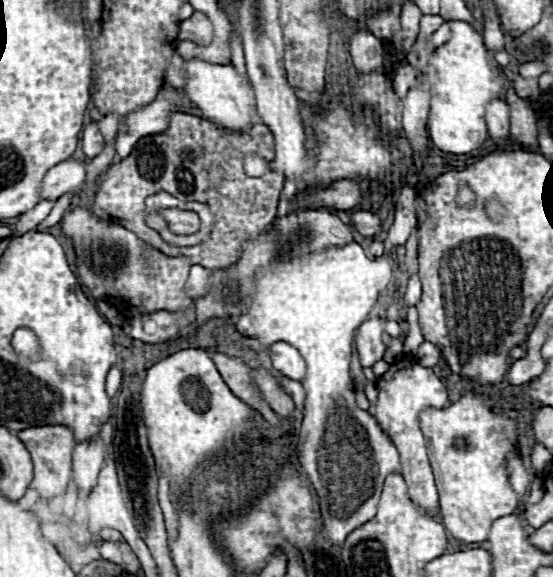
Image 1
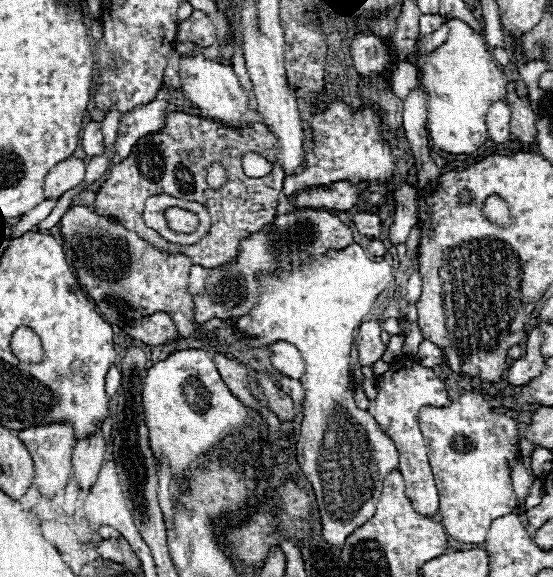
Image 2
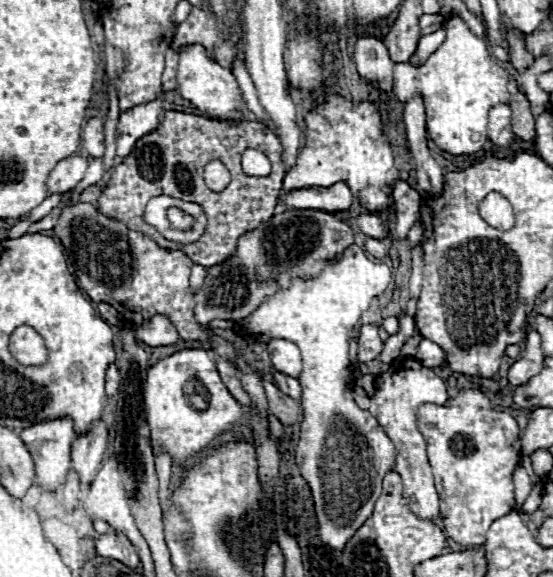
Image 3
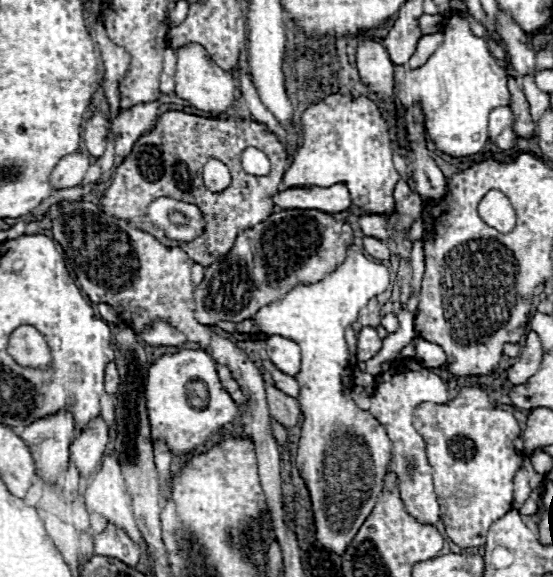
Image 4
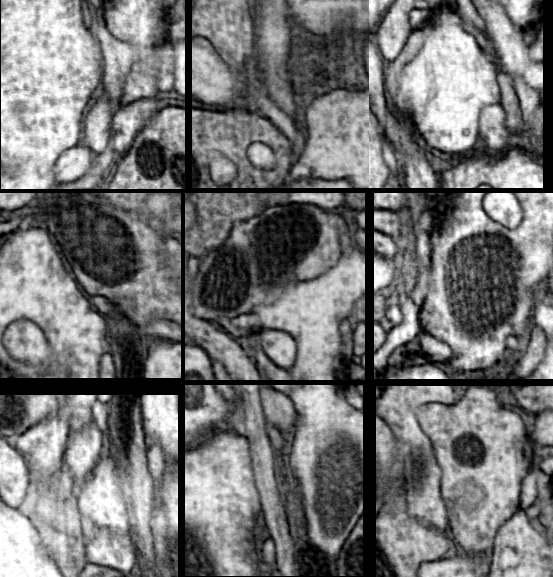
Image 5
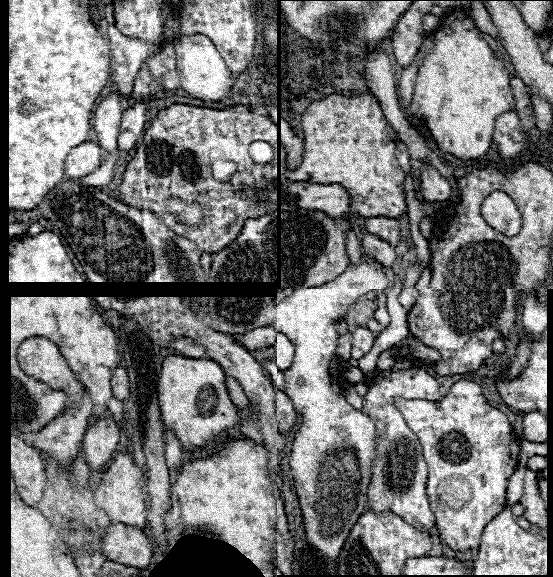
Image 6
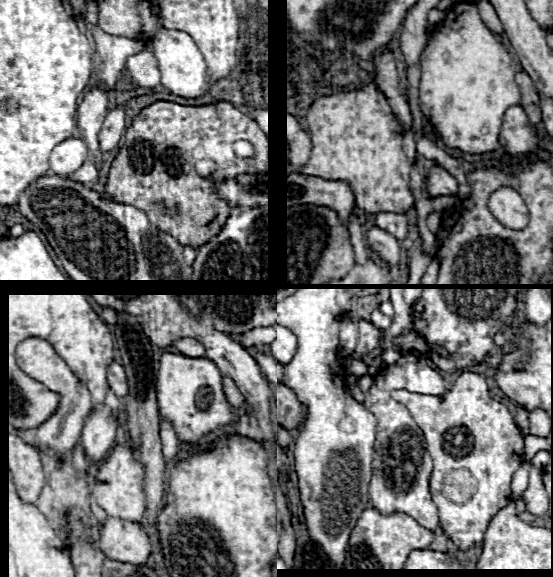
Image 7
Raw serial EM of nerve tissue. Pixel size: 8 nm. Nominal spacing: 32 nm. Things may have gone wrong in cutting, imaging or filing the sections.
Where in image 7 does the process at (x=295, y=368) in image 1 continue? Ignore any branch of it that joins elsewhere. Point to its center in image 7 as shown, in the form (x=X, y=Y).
(x=281, y=342)

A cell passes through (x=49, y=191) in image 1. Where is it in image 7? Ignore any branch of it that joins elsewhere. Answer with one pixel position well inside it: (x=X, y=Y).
(x=70, y=155)

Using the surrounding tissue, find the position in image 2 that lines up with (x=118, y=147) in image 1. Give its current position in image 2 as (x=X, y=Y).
(x=118, y=147)

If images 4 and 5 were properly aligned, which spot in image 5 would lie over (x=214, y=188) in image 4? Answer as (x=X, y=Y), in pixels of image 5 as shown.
(x=221, y=183)

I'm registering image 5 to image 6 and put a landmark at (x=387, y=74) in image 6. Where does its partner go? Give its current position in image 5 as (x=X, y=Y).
(x=373, y=69)

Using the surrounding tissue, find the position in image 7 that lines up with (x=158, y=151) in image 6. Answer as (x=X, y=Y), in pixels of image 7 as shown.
(x=141, y=149)

